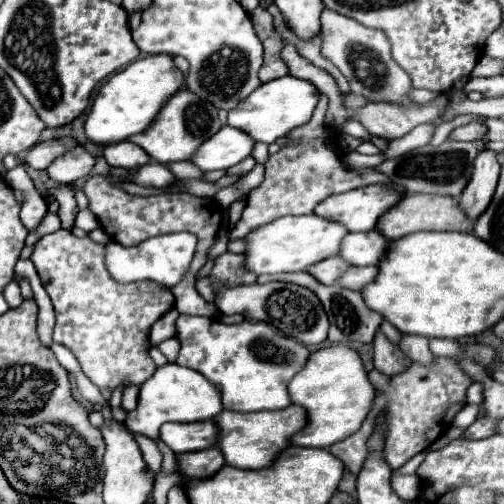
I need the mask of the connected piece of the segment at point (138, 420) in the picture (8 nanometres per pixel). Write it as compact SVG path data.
M167 364L157 368L157 372L141 384L139 404L133 412L127 414L127 428L131 432L143 434L151 440L160 440L159 430L165 422L201 422L211 420L223 410L221 392L215 384L211 384L203 374L183 368L179 364Z

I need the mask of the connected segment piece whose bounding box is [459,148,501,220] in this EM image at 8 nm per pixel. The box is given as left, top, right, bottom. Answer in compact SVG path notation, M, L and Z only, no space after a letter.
M483 150L475 160L473 160L473 172L471 178L459 196L459 204L463 204L463 210L471 220L477 220L487 204L491 202L491 196L495 194L495 184L499 180L499 162L497 162L497 152L493 150Z

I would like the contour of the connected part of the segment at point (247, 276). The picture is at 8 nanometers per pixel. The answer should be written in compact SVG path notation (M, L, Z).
M223 252L213 266L213 276L221 280L227 286L239 286L239 284L253 284L257 280L255 272L249 272L245 268L245 256Z

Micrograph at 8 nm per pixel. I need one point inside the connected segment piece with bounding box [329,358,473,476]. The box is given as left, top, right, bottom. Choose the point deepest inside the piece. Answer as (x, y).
(418, 405)

